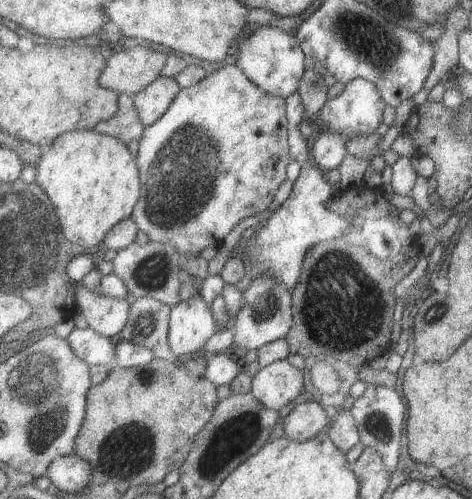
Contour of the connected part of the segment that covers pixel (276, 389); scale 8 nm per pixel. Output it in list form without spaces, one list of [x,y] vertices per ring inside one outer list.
[[[283,359],[260,369],[254,376],[252,393],[265,406],[287,412],[302,398],[304,376],[304,369]]]

